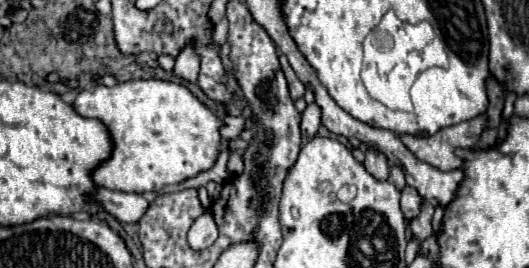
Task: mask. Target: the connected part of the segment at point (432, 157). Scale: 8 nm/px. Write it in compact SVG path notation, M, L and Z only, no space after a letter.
M476 116L472 120L442 128L432 136L400 134L398 138L420 162L438 170L456 170L462 166L462 160L456 156L456 148L474 148L484 126L486 116Z

